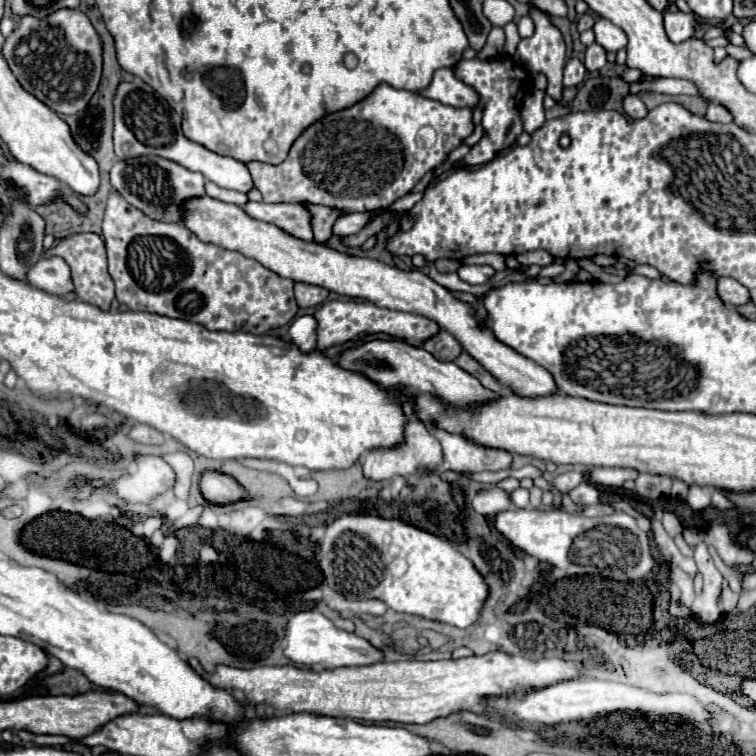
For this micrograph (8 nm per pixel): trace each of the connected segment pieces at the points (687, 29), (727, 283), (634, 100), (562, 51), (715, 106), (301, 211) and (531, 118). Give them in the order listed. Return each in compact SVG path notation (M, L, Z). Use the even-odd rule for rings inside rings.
M668 12L664 14L664 28L668 38L678 44L684 42L688 38L694 36L694 28L696 28L696 20L692 14L684 14L684 12Z
M720 278L718 280L718 294L730 306L742 306L742 304L750 302L748 288L744 284L740 284L738 280L734 280L734 278Z
M626 94L624 100L622 100L622 106L624 106L624 112L630 116L630 118L642 118L646 116L646 106L644 102L636 96L636 94Z
M530 6L530 18L534 22L534 34L518 42L512 60L526 70L542 72L548 78L548 96L560 100L562 72L566 64L566 44L560 30L552 24L550 16L536 6Z
M710 102L710 104L708 104L708 110L706 110L706 118L708 118L708 120L712 120L712 122L724 122L724 124L734 120L732 112L730 112L726 106L718 104L718 102Z
M248 200L242 208L248 216L262 222L270 222L294 238L312 240L310 212L300 204L268 204Z
M532 90L520 104L522 128L528 134L532 134L534 130L538 130L544 124L544 106L542 106L544 96L546 96L544 90Z

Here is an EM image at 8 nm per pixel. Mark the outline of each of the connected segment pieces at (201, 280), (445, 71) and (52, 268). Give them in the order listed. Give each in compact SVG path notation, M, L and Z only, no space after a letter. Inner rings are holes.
M112 192L108 198L102 222L102 238L108 250L108 272L116 282L116 298L120 304L126 304L130 310L146 310L170 318L182 318L198 322L210 330L224 330L224 332L242 330L254 334L266 334L274 328L280 328L292 322L292 318L298 312L292 280L278 276L276 272L264 268L260 262L242 256L240 252L224 250L214 244L198 240L182 224L158 222L148 218L142 210L122 200L118 192Z
M440 68L434 74L430 88L422 90L420 94L424 94L426 98L432 98L432 100L438 100L442 104L454 106L454 108L472 108L474 110L480 102L480 94L470 84L464 84L460 78L456 78L454 70L450 70L450 68Z
M56 256L42 258L34 268L30 268L26 282L54 296L66 296L74 292L70 268L62 258L56 258Z

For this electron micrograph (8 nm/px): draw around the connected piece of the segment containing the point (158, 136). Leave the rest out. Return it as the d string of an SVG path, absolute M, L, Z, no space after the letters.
M134 78L132 82L120 82L114 92L112 104L114 104L114 152L120 160L152 154L174 160L184 168L200 172L206 180L222 188L248 192L254 186L246 164L234 158L220 156L208 150L206 146L188 140L180 130L180 116L170 108L166 98L162 98L152 86L148 86L140 78Z

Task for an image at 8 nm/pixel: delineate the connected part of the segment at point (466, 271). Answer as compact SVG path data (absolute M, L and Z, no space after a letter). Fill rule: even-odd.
M460 266L458 276L468 284L484 284L494 274L492 266Z

